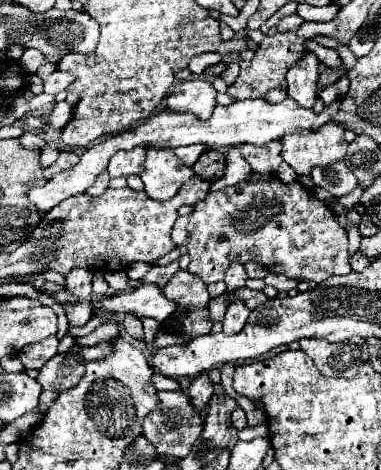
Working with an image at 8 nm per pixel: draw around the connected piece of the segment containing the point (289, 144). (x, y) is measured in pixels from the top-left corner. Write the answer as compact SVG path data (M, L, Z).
M326 123L316 131L290 129L282 135L282 159L298 173L310 175L312 167L326 167L342 161L346 155L346 139L340 123Z

